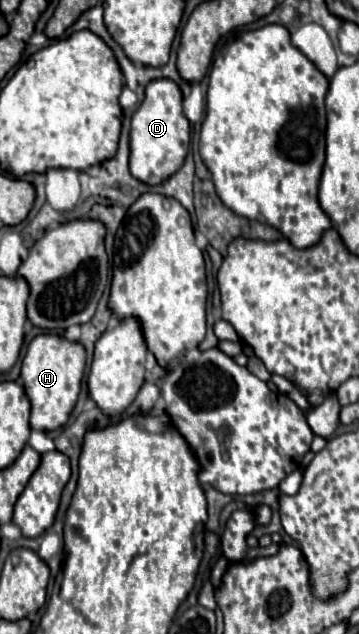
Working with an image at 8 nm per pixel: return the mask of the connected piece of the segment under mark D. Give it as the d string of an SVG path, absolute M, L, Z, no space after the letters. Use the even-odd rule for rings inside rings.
M169 78L151 80L145 88L145 100L131 120L131 156L129 168L137 180L145 184L159 184L177 172L189 150L189 120L183 112L183 92L179 84Z

